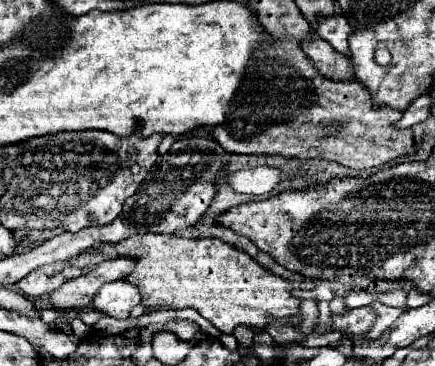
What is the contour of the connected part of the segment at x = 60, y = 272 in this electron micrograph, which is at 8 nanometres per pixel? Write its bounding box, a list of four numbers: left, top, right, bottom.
[16,263,88,299]

